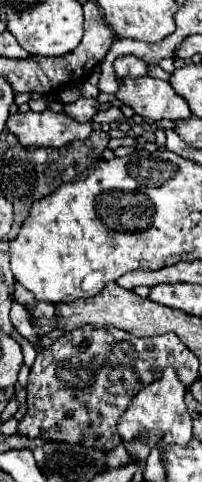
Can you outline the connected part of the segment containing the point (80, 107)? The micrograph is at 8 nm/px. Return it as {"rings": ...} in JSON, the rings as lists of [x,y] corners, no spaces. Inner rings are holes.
{"rings":[[[79,98],[73,104],[65,104],[65,114],[75,122],[91,122],[97,110],[99,110],[99,102],[95,98]]]}

